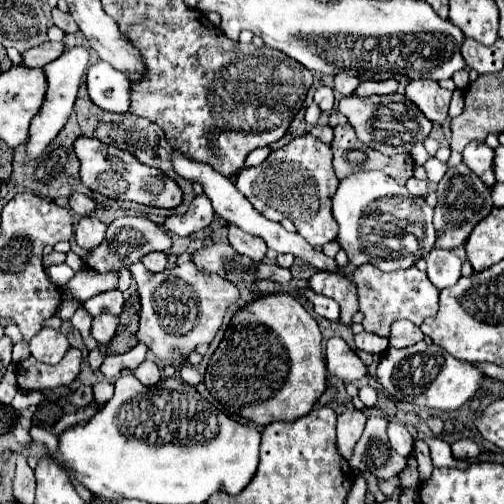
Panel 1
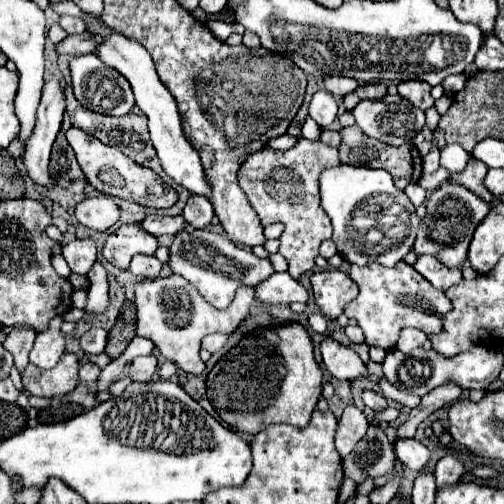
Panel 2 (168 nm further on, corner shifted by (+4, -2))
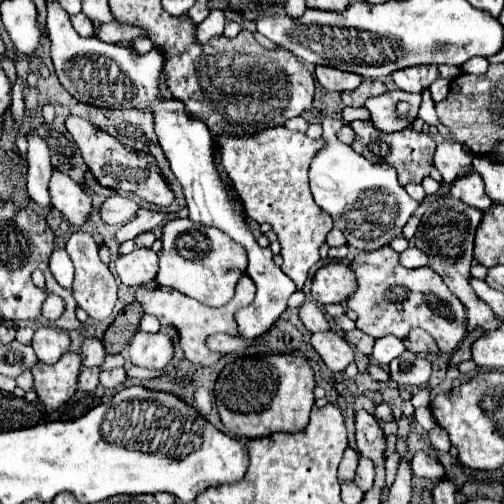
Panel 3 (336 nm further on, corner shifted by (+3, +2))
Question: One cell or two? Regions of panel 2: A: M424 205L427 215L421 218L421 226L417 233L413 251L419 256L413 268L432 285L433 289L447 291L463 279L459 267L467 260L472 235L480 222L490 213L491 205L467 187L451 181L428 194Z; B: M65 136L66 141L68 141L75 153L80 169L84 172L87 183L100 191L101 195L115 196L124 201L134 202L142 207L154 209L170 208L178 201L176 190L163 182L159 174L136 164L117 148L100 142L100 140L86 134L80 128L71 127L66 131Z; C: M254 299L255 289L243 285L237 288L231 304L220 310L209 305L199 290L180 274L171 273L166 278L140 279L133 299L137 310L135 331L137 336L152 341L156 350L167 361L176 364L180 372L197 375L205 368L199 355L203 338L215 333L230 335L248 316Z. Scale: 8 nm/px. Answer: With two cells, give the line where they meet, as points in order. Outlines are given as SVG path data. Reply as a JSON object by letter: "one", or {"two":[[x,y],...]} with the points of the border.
{"A":{"two":[[419,255],[428,254],[438,259],[444,265],[458,268]]},"B":"one","C":"one"}

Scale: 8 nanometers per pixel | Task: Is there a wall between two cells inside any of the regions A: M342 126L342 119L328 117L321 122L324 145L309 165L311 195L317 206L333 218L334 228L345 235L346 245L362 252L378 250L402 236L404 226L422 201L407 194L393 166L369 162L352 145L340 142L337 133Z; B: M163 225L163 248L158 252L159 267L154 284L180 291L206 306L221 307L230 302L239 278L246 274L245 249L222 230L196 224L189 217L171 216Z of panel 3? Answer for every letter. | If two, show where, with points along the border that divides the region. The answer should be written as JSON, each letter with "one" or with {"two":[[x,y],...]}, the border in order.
{"A":"one","B":"one"}

